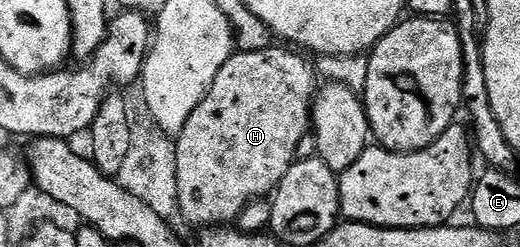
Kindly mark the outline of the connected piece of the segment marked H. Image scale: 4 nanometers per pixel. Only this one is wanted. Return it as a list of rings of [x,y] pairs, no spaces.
[[[289,46],[238,51],[221,67],[209,92],[195,106],[187,126],[175,137],[177,210],[180,219],[196,226],[229,226],[252,200],[265,198],[297,160],[299,138],[311,131],[313,97],[319,87],[314,65]]]

